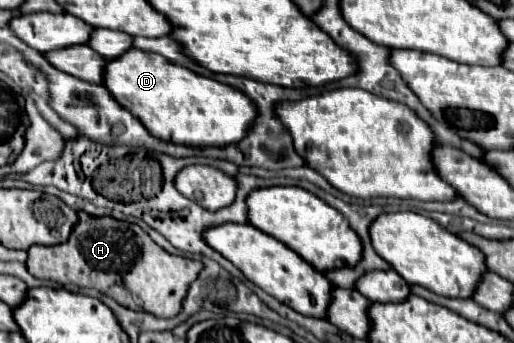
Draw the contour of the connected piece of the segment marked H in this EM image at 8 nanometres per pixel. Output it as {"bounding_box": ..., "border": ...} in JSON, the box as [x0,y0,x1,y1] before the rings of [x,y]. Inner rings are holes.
{"bounding_box":[26,211,202,319],"border":[[[80,211],[78,217],[80,221],[72,229],[72,235],[66,243],[54,247],[34,245],[28,249],[26,267],[36,279],[54,281],[60,285],[76,285],[82,289],[92,287],[110,297],[110,271],[130,271],[128,279],[124,279],[126,273],[120,275],[122,281],[118,281],[118,287],[112,289],[114,297],[122,297],[130,307],[138,307],[156,317],[170,319],[182,311],[182,299],[186,297],[190,283],[198,277],[198,271],[202,271],[202,261],[170,255],[136,223],[114,217],[92,217],[84,211]]]}

